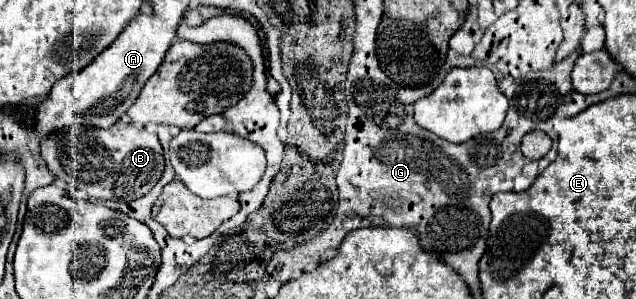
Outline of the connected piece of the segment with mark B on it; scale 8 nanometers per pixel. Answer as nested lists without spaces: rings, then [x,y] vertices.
[[[117,120],[111,128],[75,126],[55,130],[41,140],[41,158],[71,188],[89,190],[97,200],[131,202],[145,196],[163,174],[163,148],[155,132]]]

